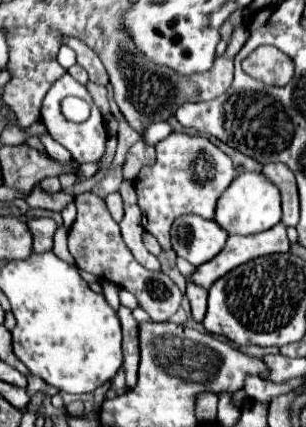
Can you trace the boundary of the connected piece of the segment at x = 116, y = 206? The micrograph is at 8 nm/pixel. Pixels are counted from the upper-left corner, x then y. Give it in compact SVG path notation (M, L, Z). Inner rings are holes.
M118 192L110 194L110 196L106 198L106 204L108 204L108 210L110 210L112 218L114 218L116 222L120 222L120 220L122 220L122 216L124 216L124 204L122 204L120 194L118 194Z

